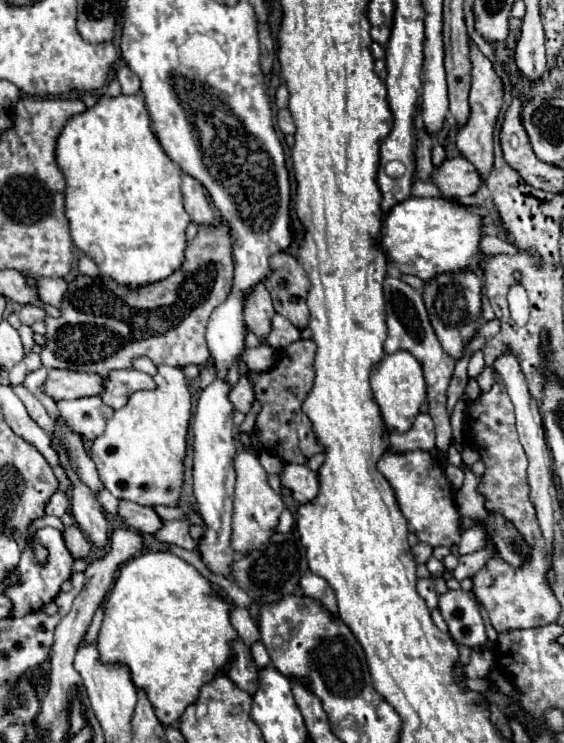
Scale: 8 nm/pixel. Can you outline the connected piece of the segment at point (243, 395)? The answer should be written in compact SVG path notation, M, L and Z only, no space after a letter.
M240 377L240 381L232 387L230 391L230 401L232 405L240 411L240 413L248 413L252 409L252 401L254 401L254 393L252 393L252 387L248 383L246 377Z

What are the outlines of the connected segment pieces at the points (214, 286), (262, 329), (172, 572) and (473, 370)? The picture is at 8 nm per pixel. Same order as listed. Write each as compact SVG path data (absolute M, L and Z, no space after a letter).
M226 223L198 227L198 235L188 243L184 265L164 281L140 289L124 289L108 277L92 279L78 275L68 285L68 293L60 307L62 317L46 319L48 341L40 353L42 363L44 367L94 371L94 373L108 373L112 369L132 369L130 361L136 355L146 355L156 365L172 365L172 367L186 367L190 363L206 365L210 359L210 351L204 337L206 323L210 313L228 297L232 289L232 275L234 275L232 239Z
M260 283L260 285L256 285L252 289L252 293L248 295L246 305L244 305L244 321L246 321L246 327L260 341L266 341L268 339L268 333L272 329L272 317L274 317L274 307L272 307L270 293Z
M142 553L130 559L106 597L106 615L98 633L98 651L104 663L122 661L132 669L132 679L138 689L148 693L150 703L156 709L162 725L174 725L184 709L198 697L202 685L212 681L218 673L222 675L232 661L232 641L238 639L230 623L232 605L216 593L206 577L184 559L168 553Z
M476 351L468 363L468 377L470 379L476 379L480 373L484 371L484 357L480 351Z

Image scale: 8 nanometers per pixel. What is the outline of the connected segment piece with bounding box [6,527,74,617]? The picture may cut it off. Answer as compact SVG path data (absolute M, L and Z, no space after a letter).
M42 527L36 531L36 537L34 537L36 543L42 543L46 545L46 549L50 551L48 555L48 563L46 565L38 565L34 561L34 551L32 551L32 545L34 543L28 543L28 547L22 551L22 557L20 557L20 563L18 563L18 583L8 587L6 595L14 601L14 609L12 609L12 617L24 617L32 611L40 611L46 603L50 603L58 591L60 591L60 585L70 579L70 569L74 565L74 557L70 555L68 547L64 545L64 539L62 539L62 533L58 529L52 529L52 527Z

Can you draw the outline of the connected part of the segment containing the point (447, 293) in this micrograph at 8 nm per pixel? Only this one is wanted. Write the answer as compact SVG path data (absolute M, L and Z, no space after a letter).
M464 271L464 273L438 275L430 281L426 281L426 287L422 289L422 297L426 303L434 333L436 333L442 349L450 355L460 353L478 329L478 319L482 315L480 287L482 287L480 275L472 273L472 271Z

